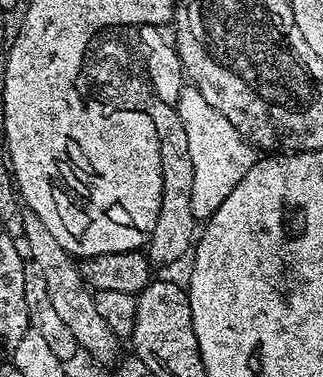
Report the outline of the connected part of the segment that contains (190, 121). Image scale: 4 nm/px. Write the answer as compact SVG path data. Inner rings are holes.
M184 83L175 109L179 111L181 123L185 125L185 134L189 138L189 155L193 157L193 214L196 221L205 222L229 198L233 186L249 174L257 159L257 149L218 110L213 110L201 90L194 84Z

